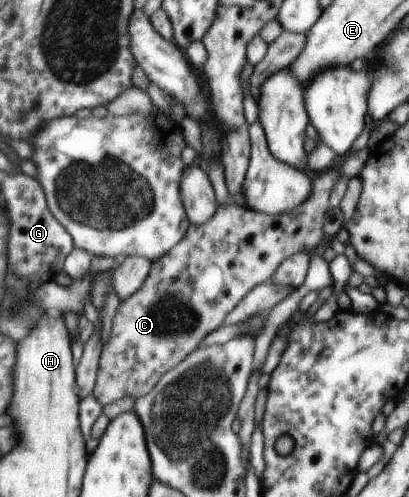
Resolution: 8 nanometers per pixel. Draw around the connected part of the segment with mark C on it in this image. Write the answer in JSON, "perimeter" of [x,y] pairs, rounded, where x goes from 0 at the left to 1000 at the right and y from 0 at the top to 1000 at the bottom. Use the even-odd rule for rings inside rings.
{"perimeter":[[[814,340],[780,346],[763,362],[760,394],[709,429],[645,433],[641,427],[577,416],[560,406],[550,414],[535,414],[496,455],[462,453],[457,471],[440,489],[401,517],[372,529],[364,559],[350,577],[315,604],[293,610],[274,642],[264,688],[249,702],[230,799],[257,817],[306,799],[323,799],[335,807],[364,795],[413,744],[450,720],[460,720],[504,674],[548,650],[553,636],[587,612],[589,602],[614,581],[655,569],[672,541],[702,517],[714,517],[738,503],[763,511],[775,495],[804,497],[802,481],[787,469],[787,451],[819,360],[822,344]],[[516,533],[531,535],[521,537],[531,541],[531,553],[521,553],[521,561],[501,561],[491,577],[487,557],[496,557],[501,549],[511,553]]]}

